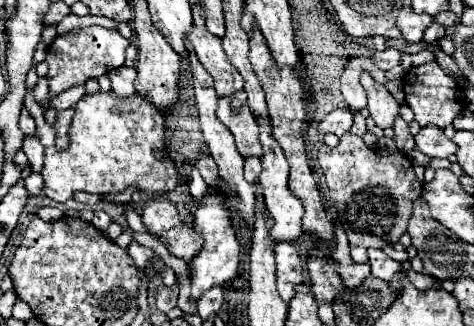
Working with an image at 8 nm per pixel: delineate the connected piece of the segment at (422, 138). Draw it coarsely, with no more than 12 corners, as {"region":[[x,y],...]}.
{"region":[[436,126],[420,128],[416,148],[426,156],[448,158],[458,146]]}

